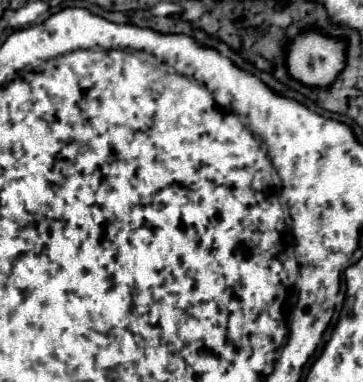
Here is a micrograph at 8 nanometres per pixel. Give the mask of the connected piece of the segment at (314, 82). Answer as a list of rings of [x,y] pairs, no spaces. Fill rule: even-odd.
[[[309,30],[293,40],[287,56],[289,74],[307,86],[327,86],[341,72],[345,42]]]

